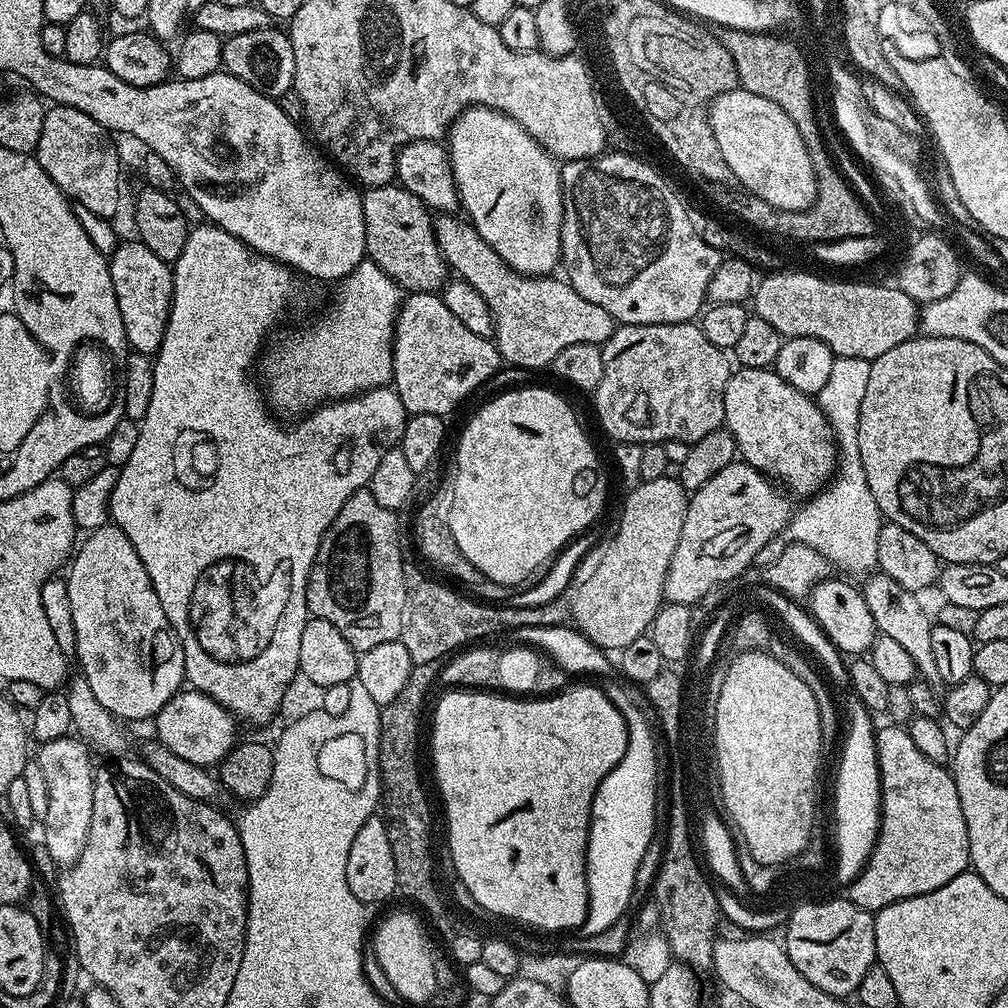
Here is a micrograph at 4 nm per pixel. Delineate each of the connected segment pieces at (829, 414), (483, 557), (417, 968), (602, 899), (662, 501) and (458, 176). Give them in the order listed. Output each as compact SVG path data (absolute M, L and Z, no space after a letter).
M841 356L836 359L830 370L830 378L826 386L818 394L818 403L828 425L832 428L832 436L836 440L836 470L830 483L823 490L816 493L807 501L804 509L797 511L790 522L780 532L779 537L772 539L758 552L755 565L767 568L774 565L780 558L785 545L801 544L813 547L818 554L828 560L829 565L841 568L844 572L853 572L854 575L863 577L877 567L878 540L882 517L878 502L874 502L874 494L870 494L870 482L866 482L866 470L862 470L862 454L858 454L858 414L862 410L862 398L866 394L866 386L870 379L870 363L863 356Z
M548 388L504 392L469 418L456 444L456 477L450 487L450 534L454 534L458 550L486 578L505 586L523 585L531 572L539 573L565 545L588 530L608 496L604 468L591 438L584 433L575 410Z
M407 911L402 916L393 916L391 912L383 917L376 933L370 936L370 952L376 955L376 964L388 984L404 1000L412 1004L424 1004L436 995L432 985L432 967L434 966L433 945L428 945L428 936L424 933L422 920L408 920Z
M619 679L611 680L603 685L603 690L626 722L628 741L622 762L618 762L618 766L602 778L590 810L586 850L588 913L578 929L580 936L602 934L602 930L614 926L618 918L629 915L628 907L631 904L633 907L636 895L634 878L638 878L638 866L642 866L642 858L650 855L657 839L656 783L660 780L660 760L656 757L656 736L652 733L651 722L636 705L635 698L623 688L625 685Z
M663 474L653 480L641 479L629 492L632 493L624 500L624 513L620 516L616 536L602 541L601 544L599 541L584 555L576 568L584 584L580 584L580 592L570 596L571 623L583 636L590 638L590 642L605 650L619 650L630 646L634 638L645 635L651 629L660 605L665 603L666 574L670 570L670 558L674 558L678 538L682 538L682 522L686 522L690 499L679 479L671 480Z
M469 106L461 116L456 117L456 121L452 123L452 127L446 133L446 147L448 150L448 160L452 163L452 173L454 174L456 189L460 195L460 208L463 215L476 227L478 234L482 238L486 238L489 246L514 271L520 272L523 276L547 276L555 273L555 268L558 268L558 265L561 263L560 231L562 230L562 222L564 221L564 195L562 194L562 182L560 181L561 165L558 163L556 157L551 156L534 137L526 134L526 130L522 130L522 126L518 126L518 122L514 122L506 114L502 114L493 108L477 108L475 106Z

